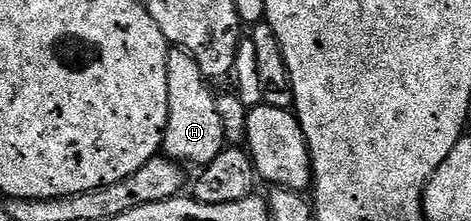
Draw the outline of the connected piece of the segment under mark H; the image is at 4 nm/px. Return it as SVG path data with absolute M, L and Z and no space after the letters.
M170 48L167 59L167 103L169 118L165 128L164 156L180 161L186 166L203 167L226 148L223 119L219 119L219 107L215 93L209 90L210 82L199 71L199 63L187 51Z

